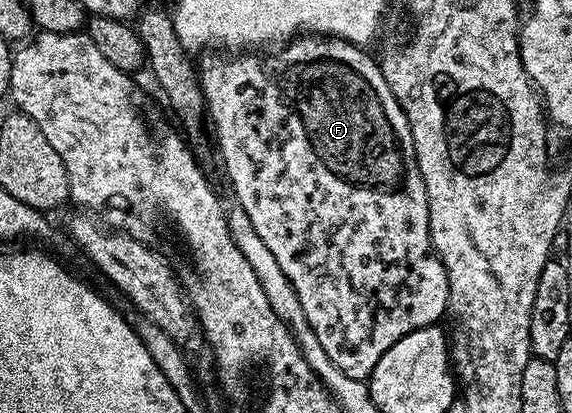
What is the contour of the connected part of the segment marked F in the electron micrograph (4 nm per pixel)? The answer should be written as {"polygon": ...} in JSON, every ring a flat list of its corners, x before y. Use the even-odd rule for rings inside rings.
{"polygon":[[303,33,290,40,286,45,280,46,276,51,279,51,276,55,267,55,264,59,259,56,262,55,259,53,239,53,236,54,239,55,236,59,213,60,204,71,201,71,201,88,203,91,205,111,209,116,209,123,211,121,212,125,215,126,215,139,219,142,219,155,223,158,223,167,227,170,227,179,231,182,232,189,235,190,235,199,239,202,236,203,238,210,243,211,245,217,249,217,249,225,253,225,257,237,261,237,261,241,265,241,265,246,269,248,269,253,273,253,273,258,277,260,277,265,281,269,281,273,285,273,285,277,293,285,293,289,297,293,297,301,301,301,301,309,305,313,305,317,309,321,309,325,313,329,317,341,321,341,321,349,325,349,329,361,333,361,333,365,337,365,337,369,341,369,341,373,345,373,345,377,353,377,354,379,367,381,370,380,377,361,381,361,383,354,397,341,401,341,401,337,405,337,409,333,413,333,422,327,430,327,438,324,440,322,439,318,442,320,447,313,447,303,449,302,447,270,444,269,443,262,439,259,439,254,437,254,435,246,431,243,431,234,429,233,429,201,425,193,425,181,421,177,419,166,415,160,413,133,409,129,409,121,405,117,405,113,401,109,397,97,393,97,393,93,385,81,382,66,380,66,376,60,374,63,374,61,363,52,366,50,364,50,360,44,350,43,344,39,333,39,330,35]]}

